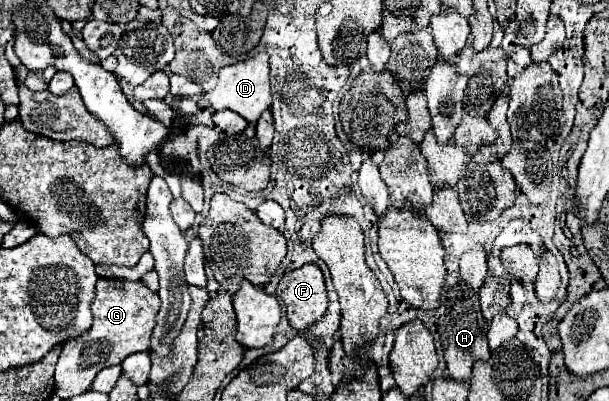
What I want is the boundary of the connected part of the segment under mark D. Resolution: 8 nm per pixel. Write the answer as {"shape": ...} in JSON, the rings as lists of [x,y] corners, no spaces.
{"shape":[[[258,53],[252,59],[222,67],[218,73],[218,83],[212,89],[212,93],[208,95],[210,105],[216,111],[222,109],[230,109],[236,111],[238,115],[242,115],[250,125],[254,125],[258,121],[258,117],[262,115],[264,109],[270,107],[272,103],[272,93],[270,93],[270,65],[268,65],[268,55],[266,53]]]}

